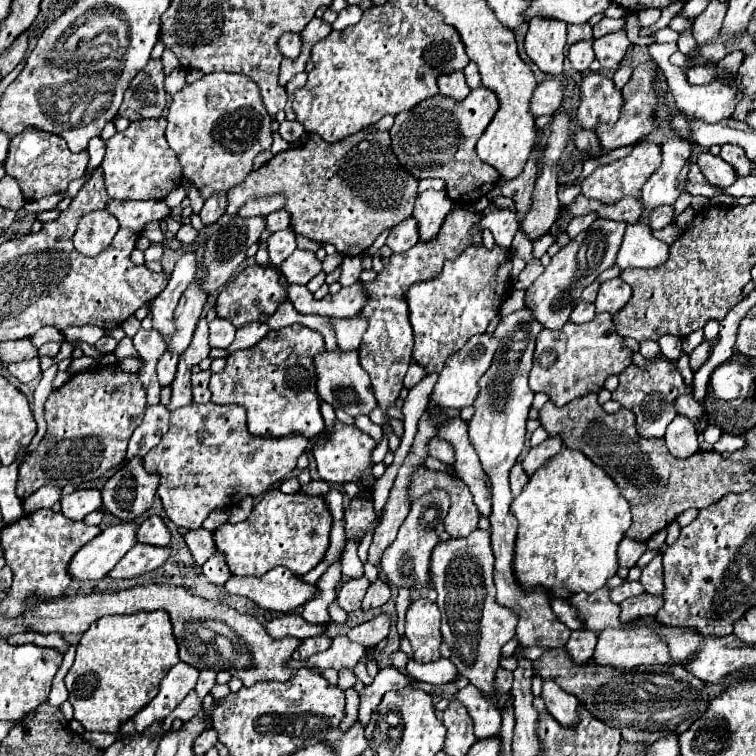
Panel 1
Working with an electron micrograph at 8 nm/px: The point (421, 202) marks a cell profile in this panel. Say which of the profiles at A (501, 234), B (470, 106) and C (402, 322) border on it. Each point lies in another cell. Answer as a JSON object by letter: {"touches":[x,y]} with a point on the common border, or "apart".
{"A":"apart","B":{"touches":[449,196]},"C":{"touches":[437,232]}}

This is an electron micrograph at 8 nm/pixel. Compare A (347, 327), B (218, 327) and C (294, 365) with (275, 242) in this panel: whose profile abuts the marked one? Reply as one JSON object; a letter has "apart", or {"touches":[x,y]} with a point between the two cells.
{"A":"apart","B":"apart","C":"apart"}

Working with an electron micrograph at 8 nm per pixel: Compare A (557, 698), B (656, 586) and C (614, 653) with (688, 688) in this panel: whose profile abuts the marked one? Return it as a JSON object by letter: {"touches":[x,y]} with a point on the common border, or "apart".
{"A":{"touches":[564,690]},"B":"apart","C":{"touches":[632,667]}}

